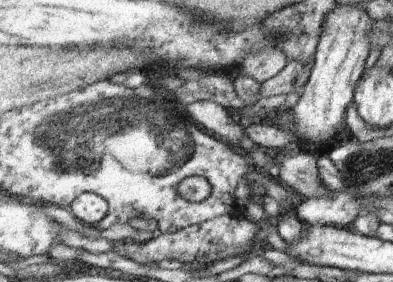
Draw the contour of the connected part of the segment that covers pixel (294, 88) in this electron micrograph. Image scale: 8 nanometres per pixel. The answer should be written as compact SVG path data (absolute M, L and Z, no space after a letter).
M292 60L275 78L265 81L261 85L263 97L279 96L279 94L291 94L291 92L301 92L305 88L310 74L305 70L303 60Z

